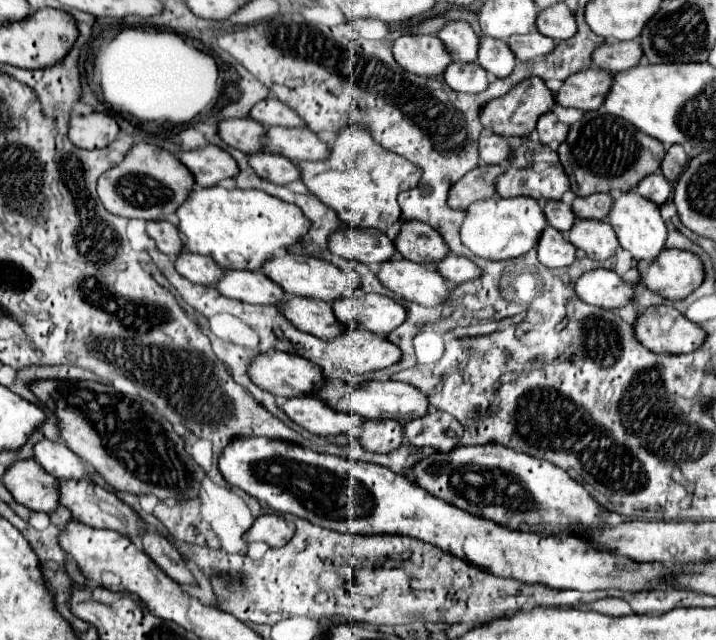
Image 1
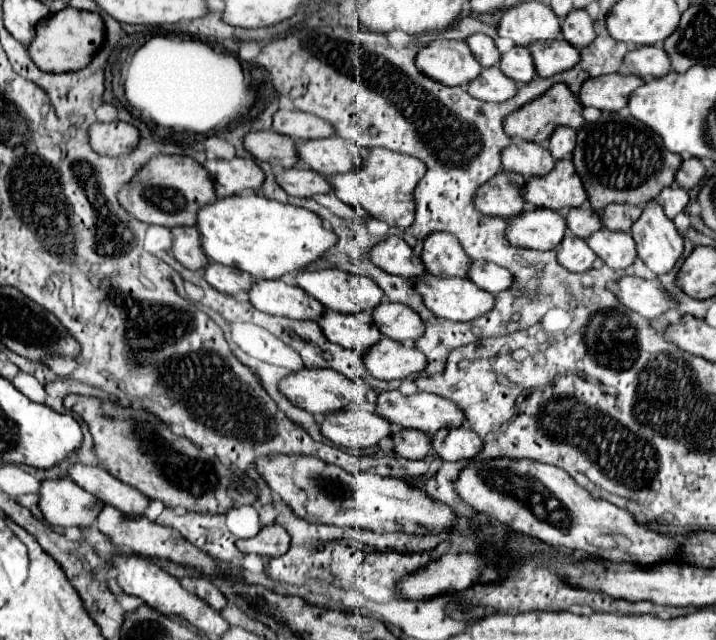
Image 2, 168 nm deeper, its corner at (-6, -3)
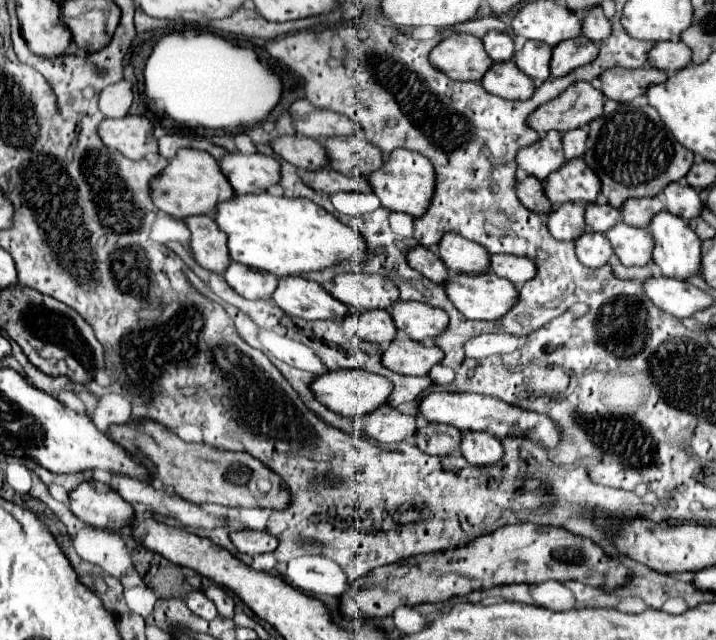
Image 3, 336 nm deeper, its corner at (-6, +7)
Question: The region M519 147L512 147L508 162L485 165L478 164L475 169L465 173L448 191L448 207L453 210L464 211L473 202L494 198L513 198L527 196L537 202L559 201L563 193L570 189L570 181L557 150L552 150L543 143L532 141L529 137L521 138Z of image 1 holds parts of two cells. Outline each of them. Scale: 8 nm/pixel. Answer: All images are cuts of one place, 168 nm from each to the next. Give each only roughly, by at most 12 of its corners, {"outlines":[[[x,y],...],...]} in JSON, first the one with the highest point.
{"outlines":[[[522,137],[496,196],[559,201],[570,189],[557,150]],[[508,162],[465,173],[448,191],[448,207],[464,211],[494,198]]]}

